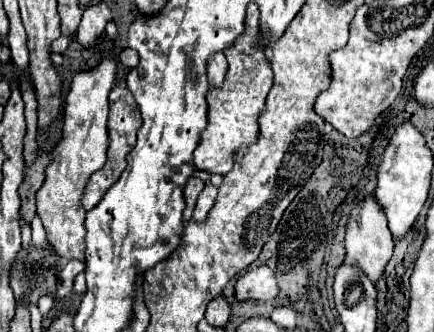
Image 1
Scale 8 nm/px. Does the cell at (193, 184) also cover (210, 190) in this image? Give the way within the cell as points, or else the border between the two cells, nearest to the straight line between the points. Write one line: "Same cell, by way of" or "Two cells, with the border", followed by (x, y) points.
Two cells, with the border (192, 220), (194, 207), (196, 206), (196, 201), (198, 200), (198, 195), (202, 192), (202, 189), (204, 189), (205, 185)

